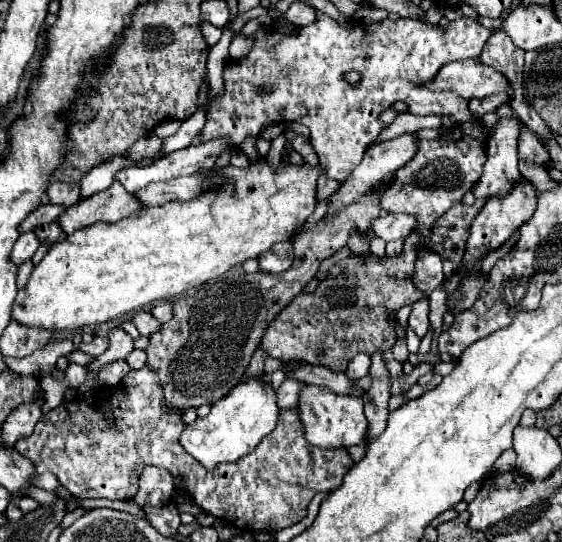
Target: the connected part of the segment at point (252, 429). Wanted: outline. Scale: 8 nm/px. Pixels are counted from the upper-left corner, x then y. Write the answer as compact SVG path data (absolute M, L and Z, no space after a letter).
M254 377L248 383L232 389L228 397L222 397L222 401L216 401L206 417L186 425L186 429L180 435L180 445L202 467L214 469L218 463L234 463L240 457L248 455L264 435L272 433L276 421L276 391L266 387L260 377Z

